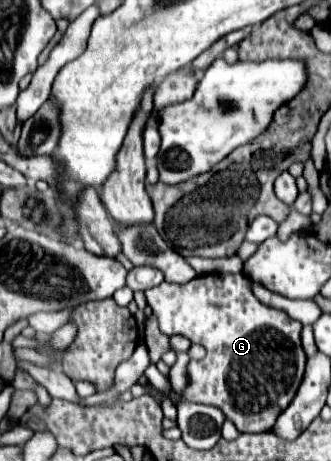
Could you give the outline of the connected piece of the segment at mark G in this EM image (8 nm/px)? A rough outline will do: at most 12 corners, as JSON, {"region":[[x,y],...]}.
{"region":[[244,273],[146,289],[206,347],[186,399],[264,433],[304,369],[302,323]]}

